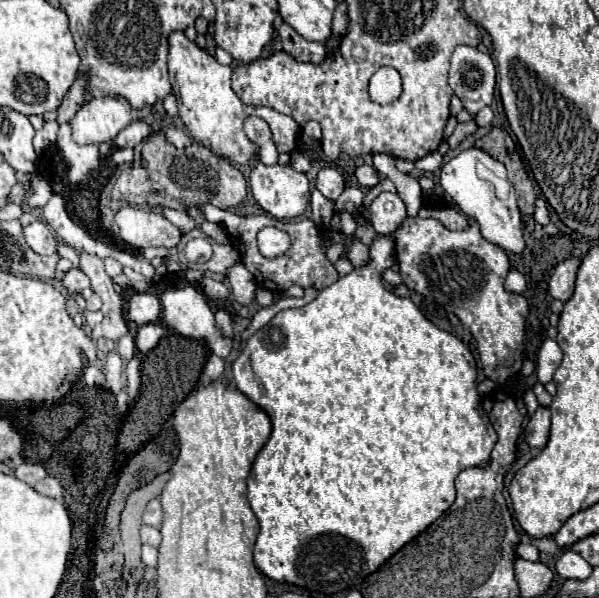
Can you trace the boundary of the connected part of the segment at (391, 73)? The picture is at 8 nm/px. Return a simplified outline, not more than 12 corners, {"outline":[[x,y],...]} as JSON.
{"outline":[[380,68],[370,78],[370,98],[378,104],[402,92],[400,74]]}

